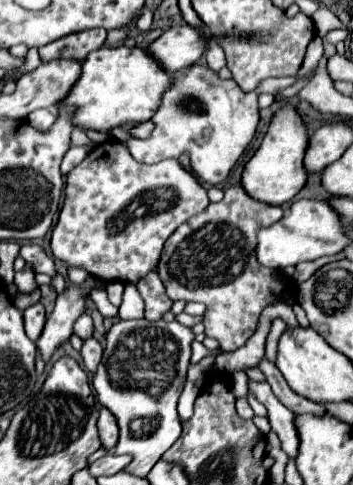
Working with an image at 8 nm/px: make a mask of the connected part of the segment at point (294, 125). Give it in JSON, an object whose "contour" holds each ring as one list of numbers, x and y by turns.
{"contour":[[292,106,280,108,272,118,272,124,262,140,262,146,244,166,242,188,246,190,246,194,270,206,280,206,292,200,300,192,300,188,306,184,306,170,302,166,306,146,308,146,308,132,300,116,296,114,296,110]]}

